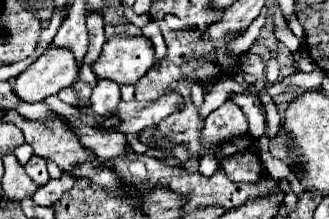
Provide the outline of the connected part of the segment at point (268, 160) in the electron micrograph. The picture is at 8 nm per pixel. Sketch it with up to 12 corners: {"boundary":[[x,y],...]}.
{"boundary":[[265,134],[256,140],[261,162],[267,173],[279,181],[287,179],[297,197],[306,190],[281,160],[269,151]]}

